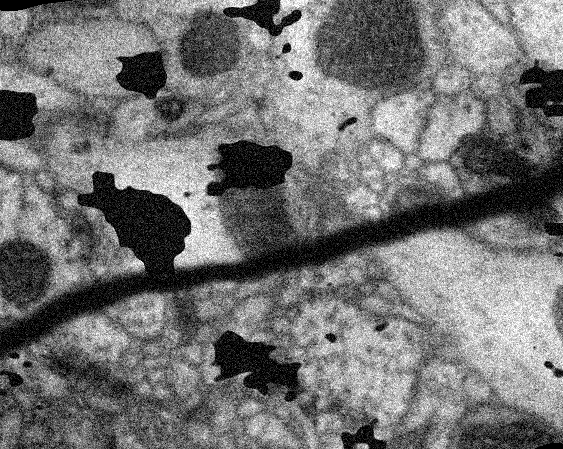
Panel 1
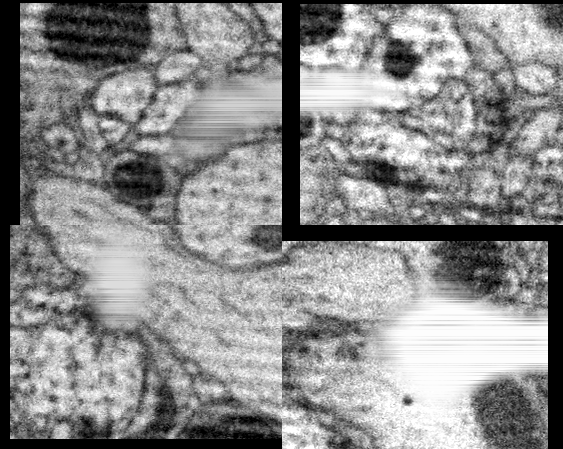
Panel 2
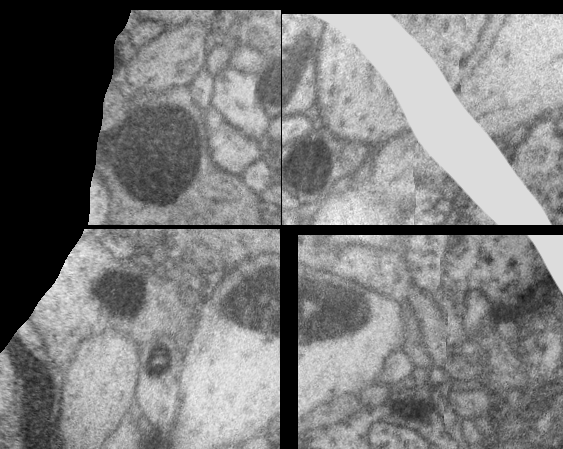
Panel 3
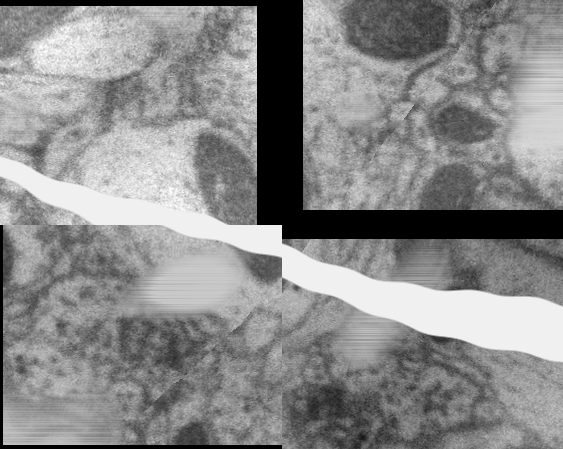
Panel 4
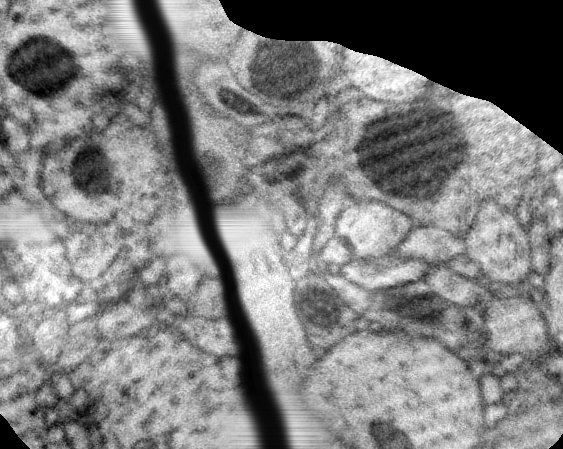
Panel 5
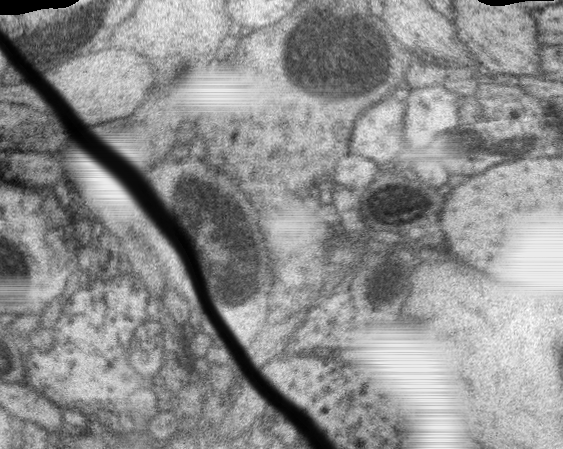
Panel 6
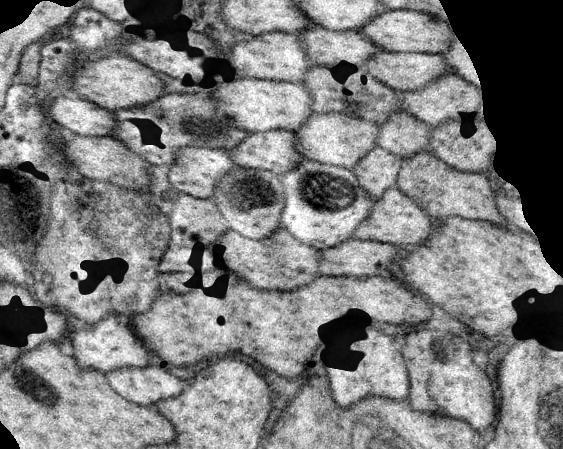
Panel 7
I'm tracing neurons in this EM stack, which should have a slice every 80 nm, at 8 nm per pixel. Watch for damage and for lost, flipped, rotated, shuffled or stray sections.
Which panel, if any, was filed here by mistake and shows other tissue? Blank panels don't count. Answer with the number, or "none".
7

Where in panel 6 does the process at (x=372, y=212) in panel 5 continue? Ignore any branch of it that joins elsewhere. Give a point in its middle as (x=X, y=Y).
(x=381, y=135)

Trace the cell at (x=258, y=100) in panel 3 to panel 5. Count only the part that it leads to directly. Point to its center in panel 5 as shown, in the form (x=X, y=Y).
(x=394, y=272)

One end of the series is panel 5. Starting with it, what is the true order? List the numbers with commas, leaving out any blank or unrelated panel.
5, 2, 1, 3, 6, 4

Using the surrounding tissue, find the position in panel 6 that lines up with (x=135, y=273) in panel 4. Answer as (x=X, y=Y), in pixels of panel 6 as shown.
(x=142, y=276)

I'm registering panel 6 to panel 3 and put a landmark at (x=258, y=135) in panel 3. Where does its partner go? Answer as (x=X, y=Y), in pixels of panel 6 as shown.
(x=397, y=152)

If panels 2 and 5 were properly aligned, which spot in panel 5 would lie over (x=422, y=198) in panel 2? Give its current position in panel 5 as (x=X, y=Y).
(x=12, y=294)

